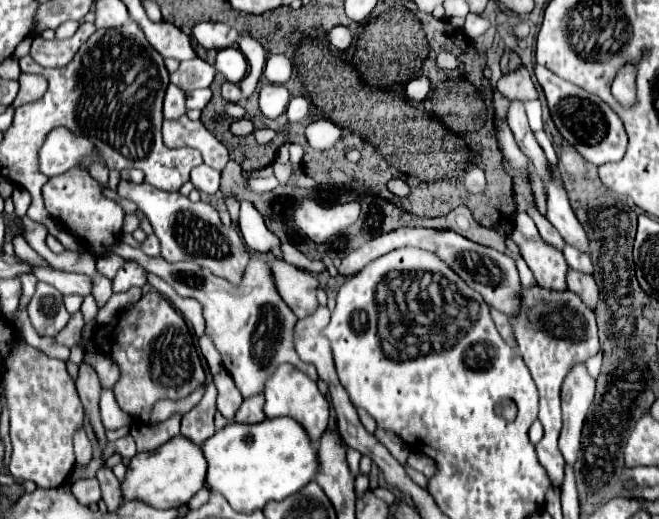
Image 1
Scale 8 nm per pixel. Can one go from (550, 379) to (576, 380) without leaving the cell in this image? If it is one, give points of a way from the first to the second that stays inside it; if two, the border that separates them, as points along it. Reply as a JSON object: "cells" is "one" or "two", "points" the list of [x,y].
{"cells":"two","points":[[565,460],[558,446],[559,435],[562,429],[561,387],[571,367],[585,362]]}

